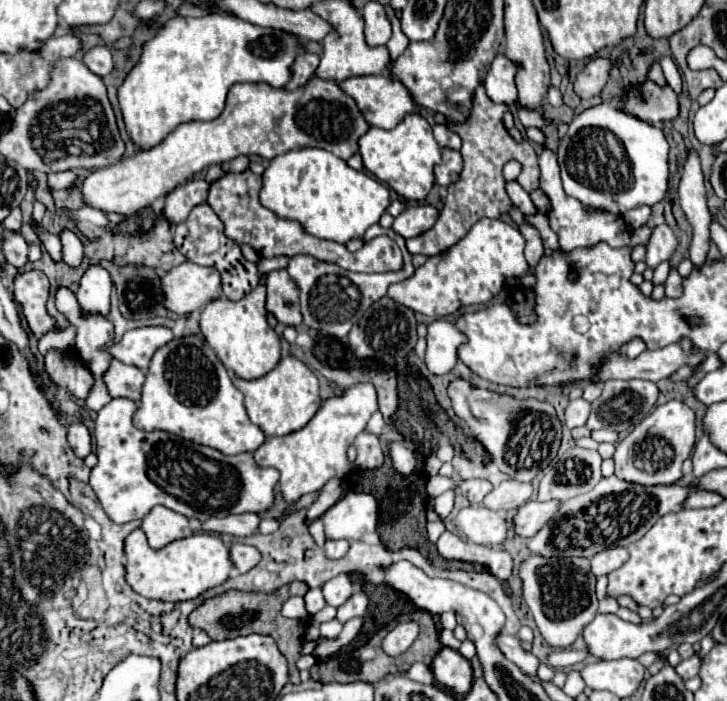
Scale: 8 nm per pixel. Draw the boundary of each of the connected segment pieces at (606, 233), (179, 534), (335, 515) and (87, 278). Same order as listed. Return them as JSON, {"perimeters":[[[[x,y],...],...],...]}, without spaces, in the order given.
{"perimeters":[[[[543,149],[539,157],[539,169],[541,169],[541,179],[539,179],[539,189],[545,191],[549,197],[549,225],[551,229],[559,235],[559,245],[563,251],[573,251],[579,247],[593,247],[597,243],[607,243],[615,249],[627,247],[629,245],[629,225],[623,221],[621,215],[605,213],[605,211],[587,211],[577,199],[565,195],[561,179],[559,179],[559,165],[555,163],[555,153],[549,149]]],[[[157,505],[149,511],[149,515],[141,523],[141,529],[147,535],[151,549],[163,549],[165,545],[169,545],[177,539],[185,539],[185,537],[193,535],[187,517],[167,509],[163,505]]],[[[369,493],[343,495],[323,517],[327,539],[363,539],[377,529],[377,501]]],[[[93,265],[89,267],[89,271],[83,275],[79,291],[77,291],[77,303],[81,307],[83,317],[87,315],[109,315],[109,297],[111,297],[111,277],[109,273],[99,267]]]]}

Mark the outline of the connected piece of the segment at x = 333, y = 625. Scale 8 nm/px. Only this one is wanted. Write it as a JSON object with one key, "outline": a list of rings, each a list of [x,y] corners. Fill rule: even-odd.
{"outline":[[[309,617],[309,621],[311,621],[313,625],[317,625],[319,631],[321,631],[321,635],[325,635],[325,637],[337,637],[339,631],[341,631],[341,627],[343,627],[337,619],[331,619],[331,621],[327,621],[327,623],[315,623],[313,617]]]}

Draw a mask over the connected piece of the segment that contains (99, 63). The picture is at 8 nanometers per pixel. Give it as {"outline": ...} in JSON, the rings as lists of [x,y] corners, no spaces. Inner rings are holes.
{"outline":[[[95,45],[89,51],[83,53],[83,61],[85,65],[97,73],[99,77],[105,77],[107,73],[111,73],[113,69],[113,61],[111,61],[111,51],[105,45]]]}

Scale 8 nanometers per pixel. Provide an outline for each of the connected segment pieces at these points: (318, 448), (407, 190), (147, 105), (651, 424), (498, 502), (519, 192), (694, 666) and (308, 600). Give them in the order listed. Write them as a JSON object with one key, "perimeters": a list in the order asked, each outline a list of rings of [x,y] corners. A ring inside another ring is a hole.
{"perimeters":[[[[359,383],[345,389],[345,395],[323,401],[317,415],[307,423],[307,427],[291,435],[267,437],[267,441],[257,451],[253,451],[253,459],[259,467],[275,467],[281,473],[281,497],[285,503],[293,503],[305,493],[319,491],[329,479],[343,479],[353,469],[353,463],[347,459],[347,449],[353,439],[365,429],[369,417],[375,411],[375,387],[371,383]]],[[[419,113],[407,115],[395,129],[389,131],[371,127],[359,139],[359,153],[367,171],[371,171],[379,181],[387,183],[397,195],[409,201],[425,201],[435,185],[433,167],[441,163],[441,149],[433,137],[433,129]]],[[[209,13],[205,17],[173,17],[165,21],[163,27],[159,27],[159,31],[143,45],[139,61],[125,75],[123,85],[117,91],[125,129],[131,141],[139,149],[151,149],[181,123],[211,121],[219,117],[225,105],[225,95],[237,81],[285,87],[291,77],[291,63],[299,53],[297,41],[299,37],[287,35],[285,31],[257,27],[239,17],[225,17],[215,13]]],[[[669,401],[659,405],[647,419],[643,419],[625,439],[617,443],[615,475],[621,481],[637,485],[673,485],[681,475],[683,461],[691,455],[695,445],[695,413],[683,401]]],[[[507,479],[483,499],[483,505],[489,507],[491,511],[513,511],[523,503],[527,503],[531,493],[533,493],[533,487],[529,483]]],[[[511,181],[511,183],[507,183],[507,193],[511,195],[511,201],[513,201],[513,205],[523,213],[523,215],[535,215],[537,213],[537,209],[535,209],[535,205],[531,203],[531,197],[529,197],[529,193],[517,183],[517,181]]],[[[695,653],[693,657],[681,661],[681,663],[675,667],[675,671],[677,671],[683,679],[691,679],[691,677],[695,677],[695,675],[699,673],[699,669],[701,669],[701,657],[699,657],[697,653]]],[[[309,589],[305,593],[305,607],[307,607],[309,615],[315,615],[317,611],[321,611],[325,607],[325,599],[323,599],[321,589]]]]}

